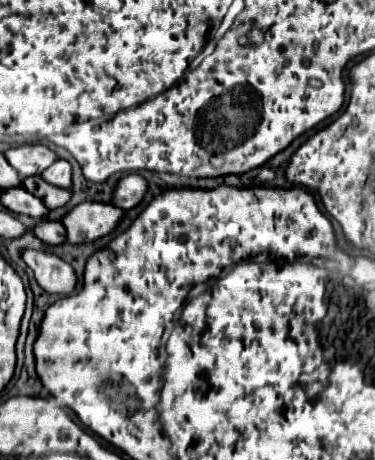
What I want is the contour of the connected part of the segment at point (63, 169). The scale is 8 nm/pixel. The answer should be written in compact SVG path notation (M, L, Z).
M56 160L50 168L42 172L42 178L54 186L60 188L70 188L72 186L72 174L70 174L70 164L66 160Z

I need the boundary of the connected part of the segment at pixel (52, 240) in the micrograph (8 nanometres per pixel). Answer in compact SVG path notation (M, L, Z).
M40 220L36 226L34 226L34 234L50 244L50 246L56 246L56 244L62 244L66 240L66 230L60 222L52 222L52 220Z

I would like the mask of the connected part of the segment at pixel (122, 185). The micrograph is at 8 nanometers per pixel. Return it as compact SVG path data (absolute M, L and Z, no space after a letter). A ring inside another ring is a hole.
M128 174L118 180L116 190L112 194L112 204L122 210L130 210L142 200L144 192L146 192L146 180L138 174Z

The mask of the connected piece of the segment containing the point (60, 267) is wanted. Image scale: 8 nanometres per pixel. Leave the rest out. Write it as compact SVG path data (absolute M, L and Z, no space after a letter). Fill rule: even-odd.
M24 250L22 260L32 268L36 282L50 294L70 294L76 286L74 268L46 250Z

